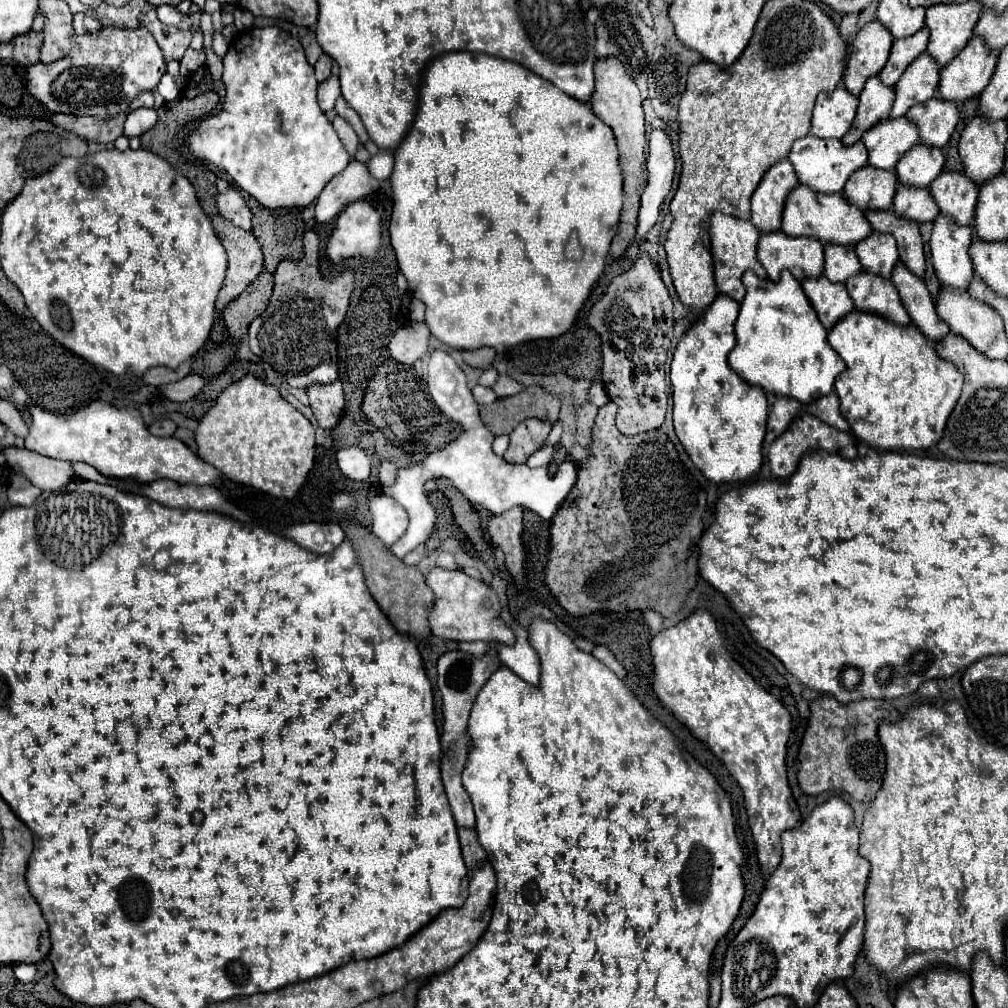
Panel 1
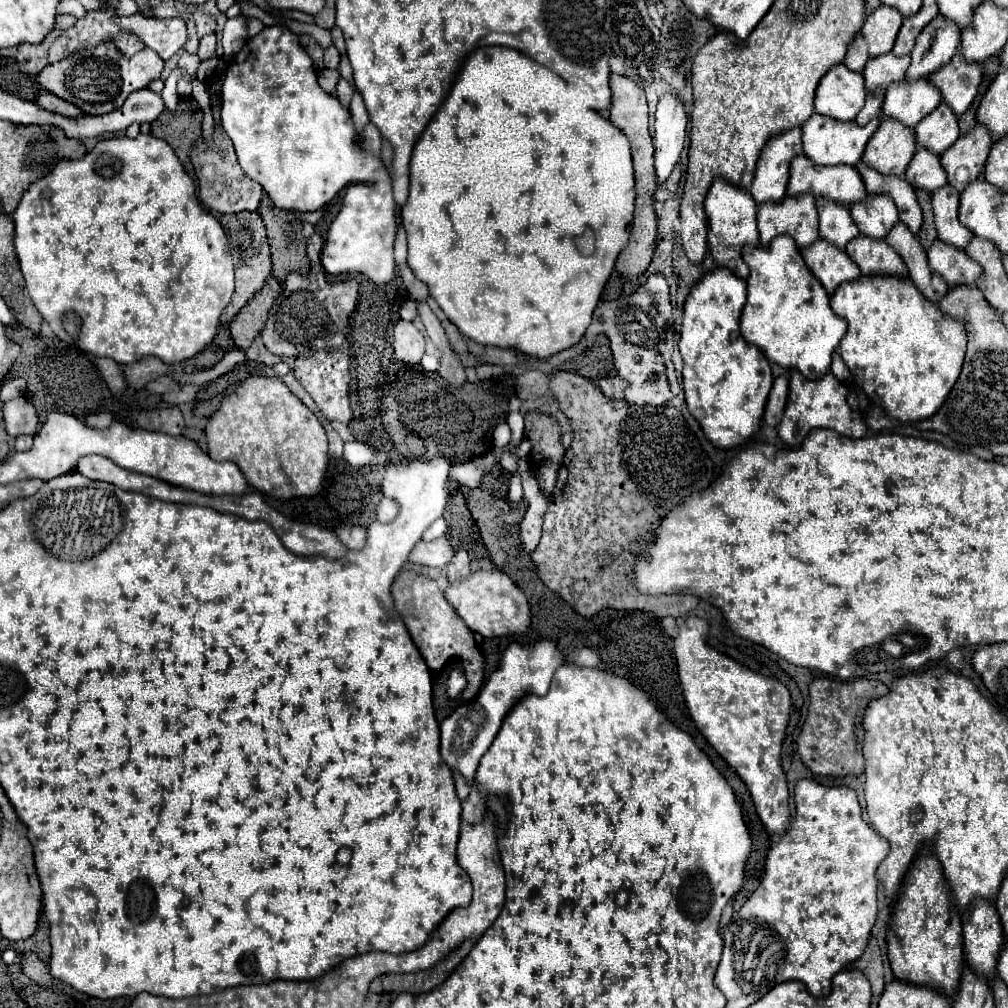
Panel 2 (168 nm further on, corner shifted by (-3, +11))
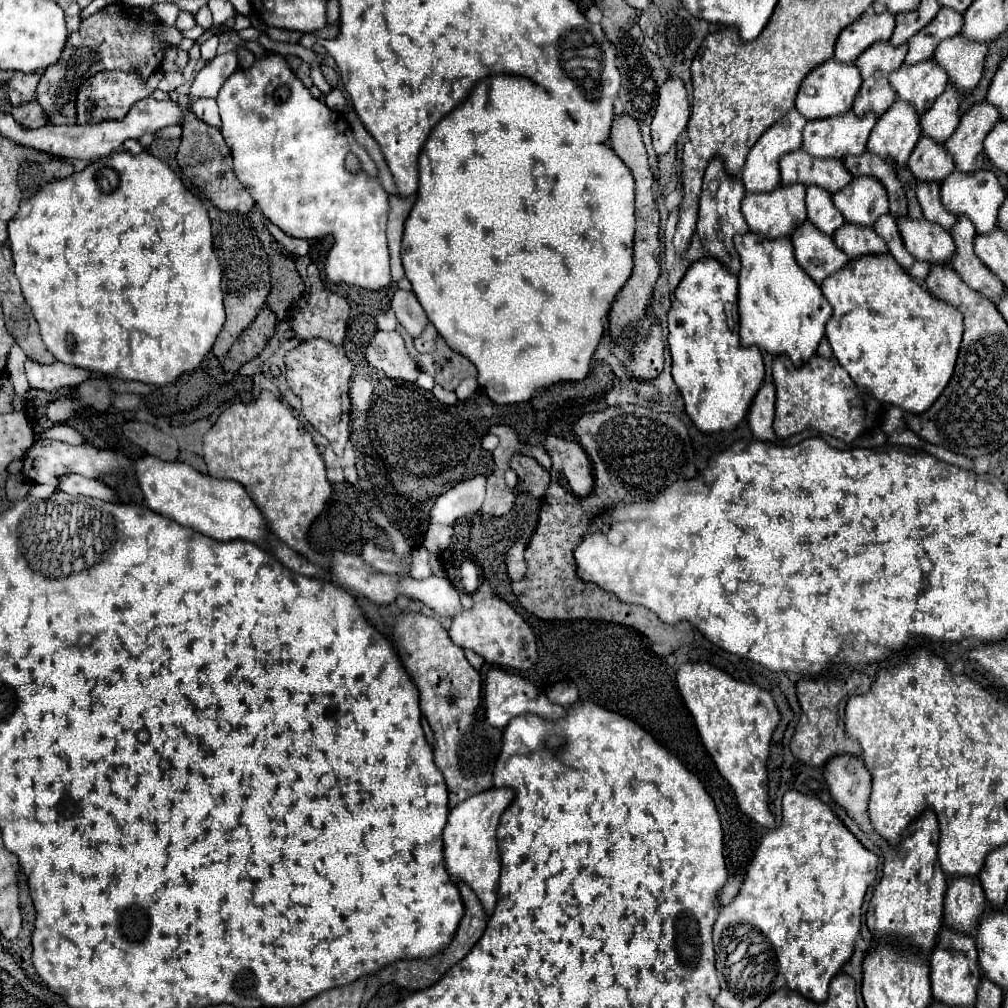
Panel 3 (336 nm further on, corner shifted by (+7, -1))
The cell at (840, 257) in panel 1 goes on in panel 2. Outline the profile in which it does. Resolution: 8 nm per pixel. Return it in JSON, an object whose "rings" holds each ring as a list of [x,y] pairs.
{"rings":[[[817,205],[819,209],[819,235],[829,245],[845,251],[847,243],[859,237],[857,225],[851,221],[849,209],[839,209],[839,205]]]}

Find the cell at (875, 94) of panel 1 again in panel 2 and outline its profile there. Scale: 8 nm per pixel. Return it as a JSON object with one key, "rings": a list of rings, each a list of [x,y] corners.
{"rings":[[[887,53],[883,57],[875,57],[875,61],[867,63],[867,69],[863,71],[865,77],[865,107],[855,117],[857,125],[867,125],[871,119],[879,115],[879,105],[883,105],[883,93],[889,85],[903,81],[905,71],[909,67],[909,55],[895,57],[893,53]]]}

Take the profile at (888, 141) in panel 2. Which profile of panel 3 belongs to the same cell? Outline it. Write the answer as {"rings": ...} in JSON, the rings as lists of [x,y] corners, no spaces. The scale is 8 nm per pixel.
{"rings":[[[897,99],[871,131],[867,149],[889,159],[893,165],[907,165],[907,159],[921,137],[919,113],[907,101]]]}

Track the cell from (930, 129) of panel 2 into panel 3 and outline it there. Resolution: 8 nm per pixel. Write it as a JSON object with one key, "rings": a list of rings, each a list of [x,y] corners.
{"rings":[[[949,83],[945,93],[941,93],[941,97],[937,97],[931,109],[923,113],[921,129],[923,135],[933,137],[939,143],[945,143],[947,137],[957,129],[957,125],[959,125],[959,89]]]}

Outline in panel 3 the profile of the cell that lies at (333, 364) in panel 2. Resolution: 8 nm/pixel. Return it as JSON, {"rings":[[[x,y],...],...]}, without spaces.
{"rings":[[[325,339],[303,341],[285,355],[285,365],[289,389],[301,397],[305,419],[329,441],[337,455],[343,455],[351,433],[349,383],[353,375],[353,363],[347,359],[343,347]]]}

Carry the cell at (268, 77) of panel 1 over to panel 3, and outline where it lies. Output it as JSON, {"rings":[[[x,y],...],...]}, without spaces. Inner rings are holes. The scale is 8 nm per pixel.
{"rings":[[[269,55],[257,61],[251,69],[231,75],[217,95],[223,137],[233,155],[235,175],[241,185],[255,199],[263,215],[277,225],[285,235],[295,239],[323,239],[333,235],[335,243],[325,261],[327,279],[333,283],[357,285],[363,289],[381,289],[391,283],[389,273],[389,251],[385,239],[385,225],[389,213],[389,195],[379,183],[379,171],[369,153],[353,139],[349,121],[343,113],[331,111],[325,103],[315,99],[309,89],[293,77],[289,65],[281,55]],[[347,153],[357,155],[361,163],[361,173],[353,175],[345,169]]]}

